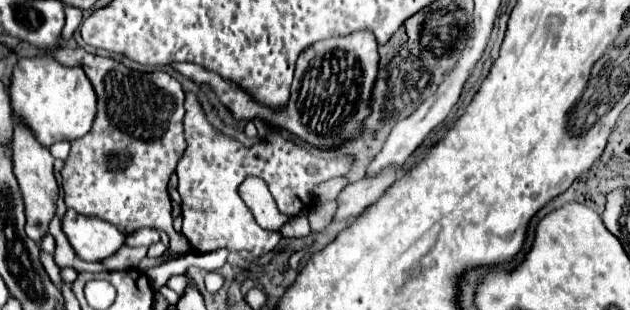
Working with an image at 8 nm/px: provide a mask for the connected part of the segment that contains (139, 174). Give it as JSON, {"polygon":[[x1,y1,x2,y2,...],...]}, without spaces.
{"polygon":[[57,47,47,55,63,65,81,67,99,97,97,119,89,135,71,141,71,153,61,171,65,205,81,215,113,223,121,233,133,233,143,227,167,231,171,237,169,251,177,256,145,257,138,266,141,272,183,257,189,241,173,229,171,199,167,193,171,173,187,147,183,135,185,93,181,83,165,71,133,71,111,57,93,55,81,47]]}

